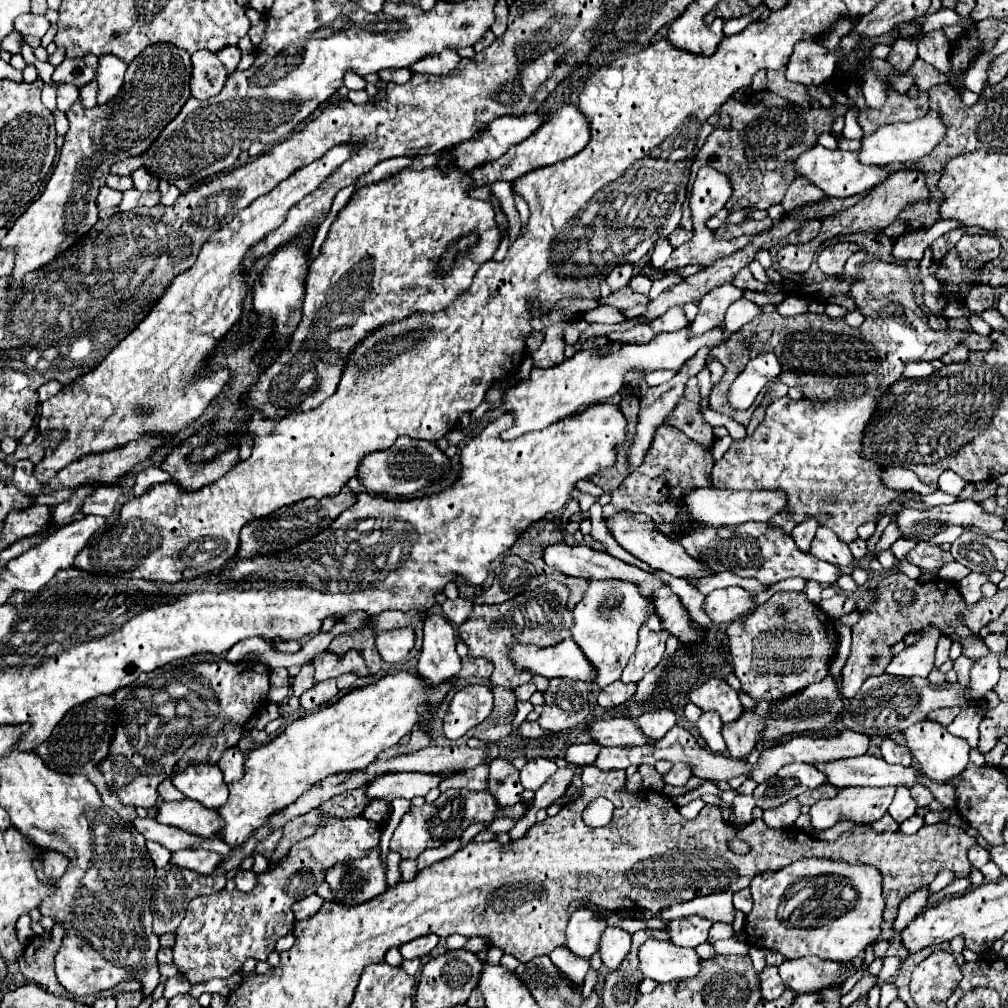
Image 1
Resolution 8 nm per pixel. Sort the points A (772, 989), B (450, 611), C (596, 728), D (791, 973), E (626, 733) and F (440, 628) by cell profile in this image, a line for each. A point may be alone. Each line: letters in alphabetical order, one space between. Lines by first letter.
A
B
C E
D
F

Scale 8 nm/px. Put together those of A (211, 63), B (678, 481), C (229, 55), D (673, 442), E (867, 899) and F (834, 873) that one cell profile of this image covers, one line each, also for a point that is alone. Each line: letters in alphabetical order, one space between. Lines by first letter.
A
B D
C
E F

